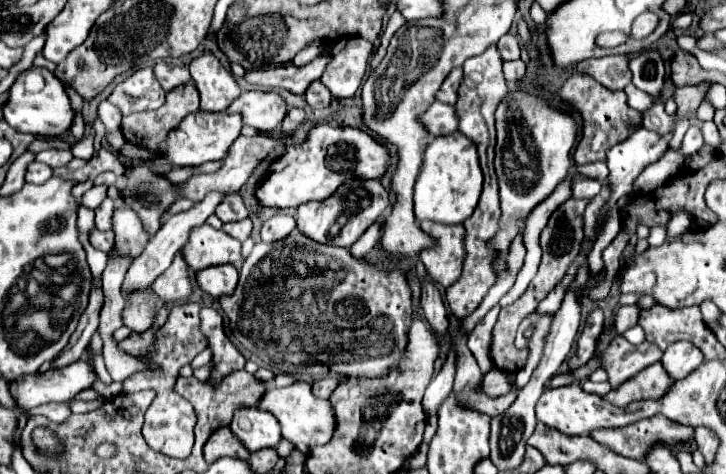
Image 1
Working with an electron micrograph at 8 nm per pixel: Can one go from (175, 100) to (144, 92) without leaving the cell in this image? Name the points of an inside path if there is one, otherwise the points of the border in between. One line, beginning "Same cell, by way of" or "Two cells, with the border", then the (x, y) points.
Two cells, with the border (123, 116), (128, 116), (134, 113), (144, 111), (158, 110), (165, 103), (166, 92)

